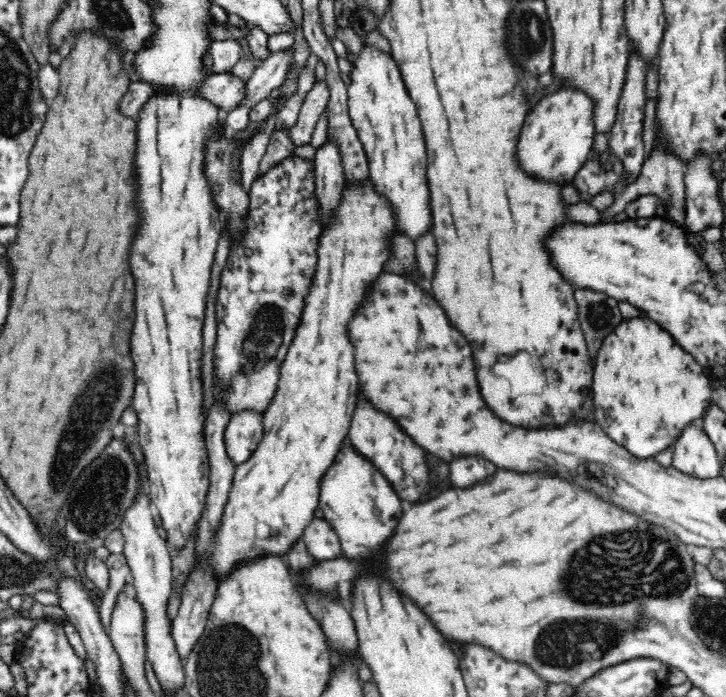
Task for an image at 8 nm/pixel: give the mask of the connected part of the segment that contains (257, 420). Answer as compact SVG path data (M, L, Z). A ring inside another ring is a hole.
M242 410L230 417L224 431L228 456L235 465L246 462L263 437L263 413Z

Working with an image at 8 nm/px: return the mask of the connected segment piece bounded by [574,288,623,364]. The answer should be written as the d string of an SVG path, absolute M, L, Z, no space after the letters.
M575 288L574 293L587 351L591 364L595 364L602 342L616 329L617 324L622 322L623 316L618 309L618 300L606 296L603 292Z

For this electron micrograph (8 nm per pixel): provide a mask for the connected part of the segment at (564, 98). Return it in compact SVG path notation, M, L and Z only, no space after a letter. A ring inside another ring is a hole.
M564 86L555 93L542 97L526 115L517 140L515 157L519 167L528 175L559 184L568 185L576 172L584 166L597 133L593 123L594 100L585 92Z

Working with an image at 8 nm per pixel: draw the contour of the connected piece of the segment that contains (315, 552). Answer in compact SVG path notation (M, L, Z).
M323 518L312 520L304 528L301 539L306 545L306 550L317 560L332 560L342 554L339 536Z

